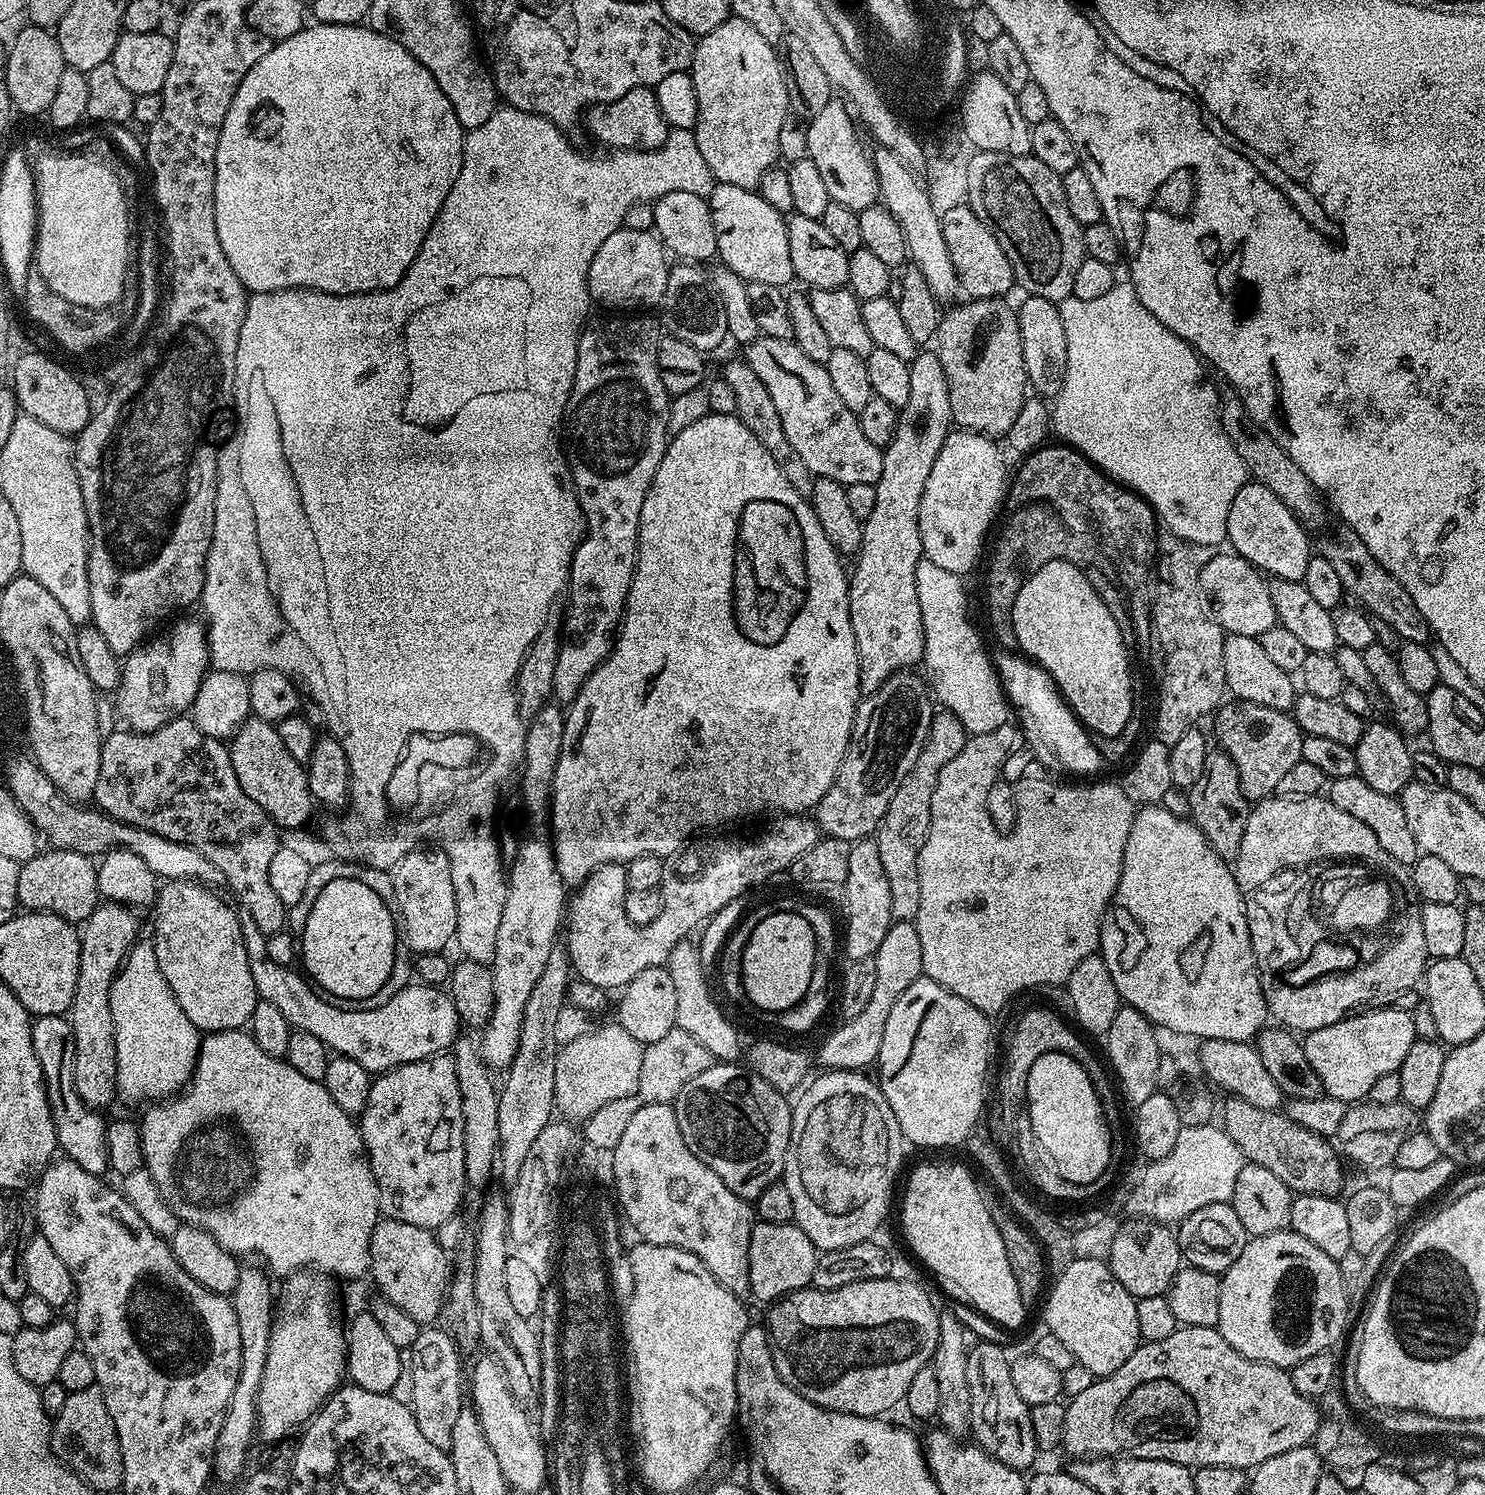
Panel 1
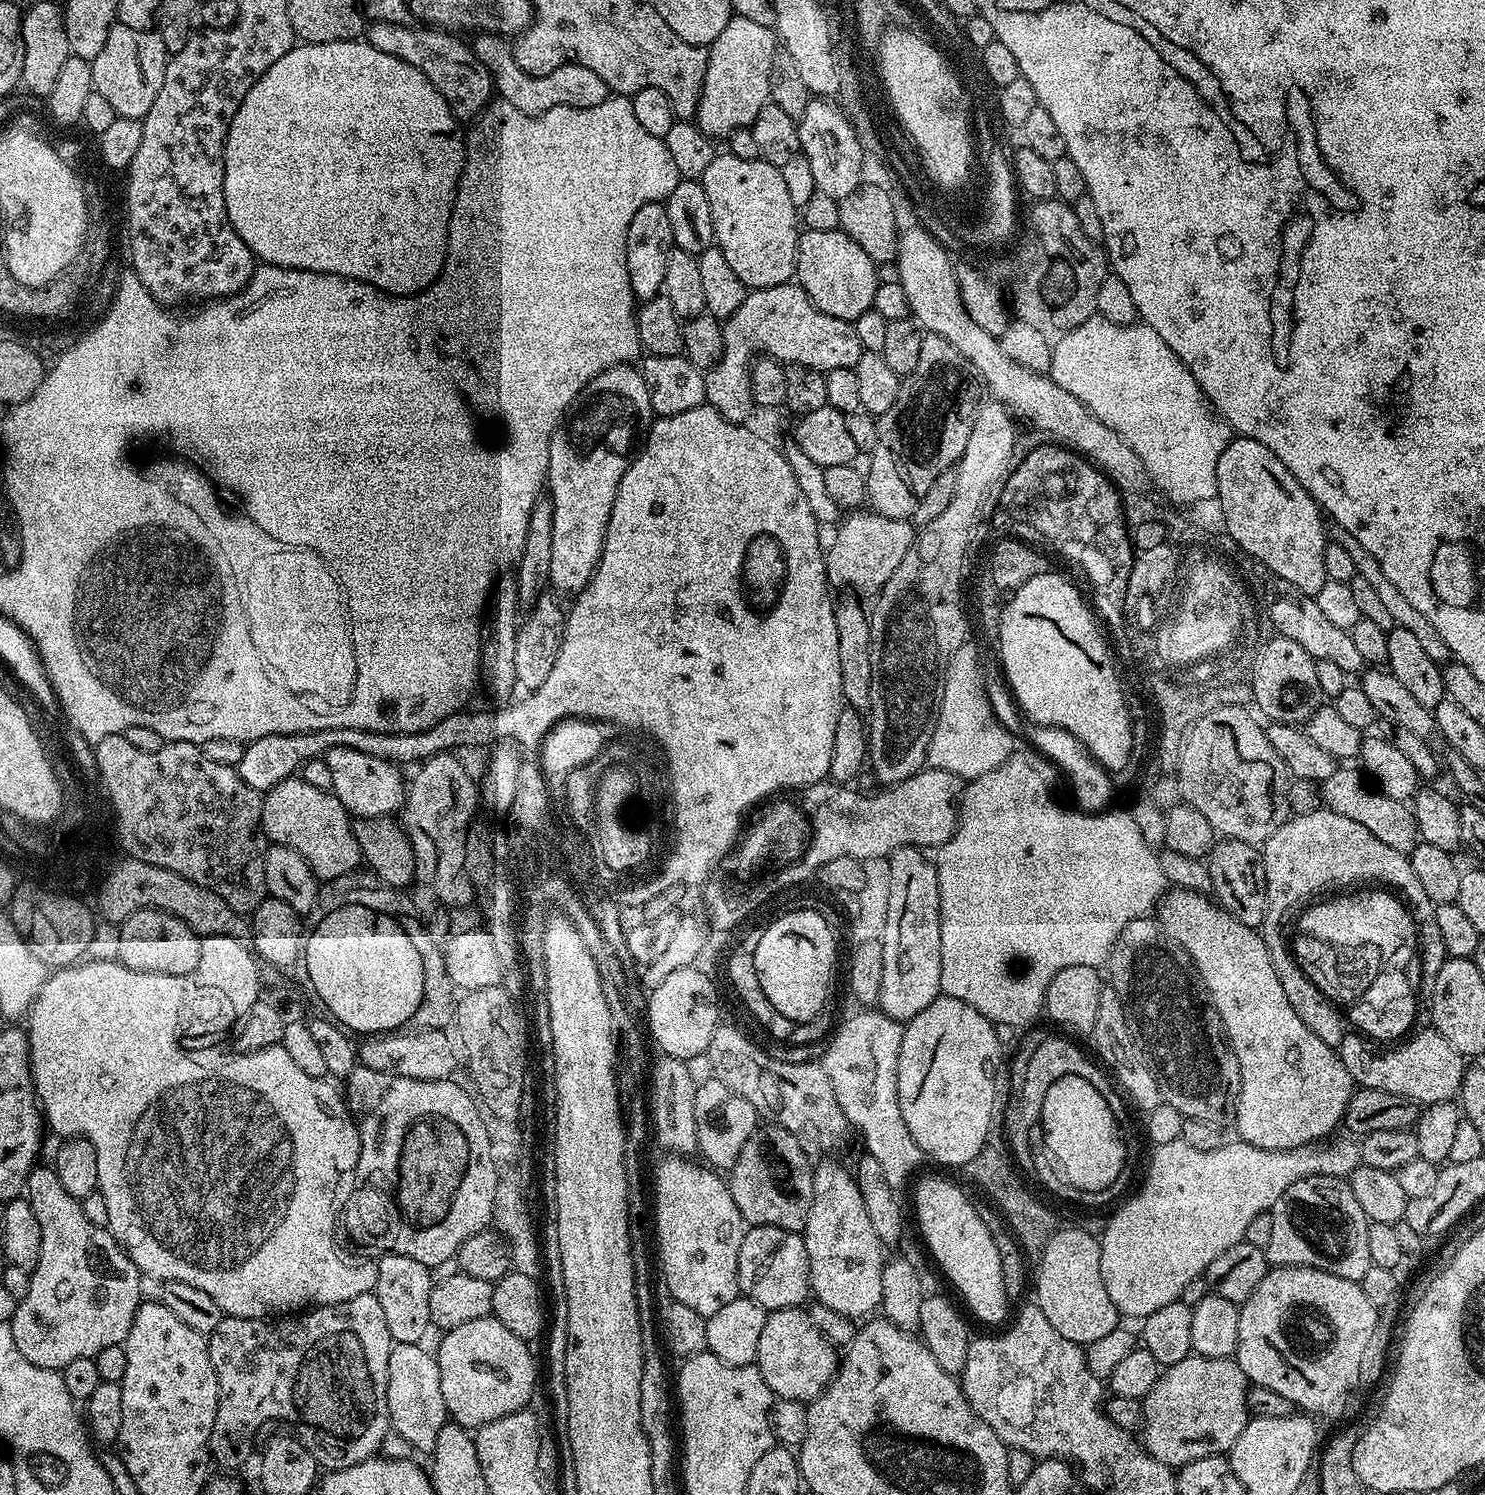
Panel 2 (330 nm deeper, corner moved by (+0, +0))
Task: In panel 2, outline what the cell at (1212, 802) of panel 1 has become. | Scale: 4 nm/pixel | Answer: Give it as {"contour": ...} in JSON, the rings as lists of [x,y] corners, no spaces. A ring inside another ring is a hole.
{"contour":[[[1224,838],[1213,843],[1206,863],[1210,870],[1211,895],[1220,907],[1238,918],[1238,922],[1259,929],[1268,913],[1268,871],[1264,869],[1261,849],[1254,844]]]}

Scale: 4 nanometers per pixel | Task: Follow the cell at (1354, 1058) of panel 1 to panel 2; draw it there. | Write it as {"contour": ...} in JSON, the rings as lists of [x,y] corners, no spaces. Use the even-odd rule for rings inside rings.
{"contour":[[[1427,1031],[1418,1033],[1413,1040],[1408,1038],[1389,1047],[1392,1048],[1389,1052],[1371,1052],[1364,1045],[1366,1040],[1363,1035],[1346,1034],[1338,1049],[1340,1061],[1342,1066],[1346,1066],[1353,1085],[1360,1088],[1386,1090],[1390,1094],[1414,1100],[1420,1106],[1452,1100],[1460,1090],[1466,1069],[1465,1057],[1461,1056],[1458,1050],[1454,1050],[1454,1046],[1450,1046],[1450,1042],[1446,1042],[1440,1032]]]}

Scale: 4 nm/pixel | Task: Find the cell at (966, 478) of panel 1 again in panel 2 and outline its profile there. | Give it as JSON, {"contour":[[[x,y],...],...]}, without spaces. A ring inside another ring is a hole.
{"contour":[[[856,510],[845,515],[835,532],[836,541],[826,548],[829,581],[833,585],[845,584],[848,587],[845,589],[848,590],[856,587],[857,593],[879,593],[890,574],[898,570],[902,558],[906,558],[914,539],[914,528],[911,523],[893,522],[868,510]]]}

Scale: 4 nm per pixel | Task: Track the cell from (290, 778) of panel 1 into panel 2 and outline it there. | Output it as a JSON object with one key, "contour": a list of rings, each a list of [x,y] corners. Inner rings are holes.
{"contour":[[[293,778],[278,782],[263,793],[260,805],[260,826],[272,844],[281,844],[294,850],[312,868],[317,881],[333,880],[361,867],[362,857],[358,838],[352,833],[350,813],[331,792],[318,790],[310,782]]]}

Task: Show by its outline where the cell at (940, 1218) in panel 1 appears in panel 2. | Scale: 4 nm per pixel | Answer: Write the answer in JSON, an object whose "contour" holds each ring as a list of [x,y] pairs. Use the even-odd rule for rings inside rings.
{"contour":[[[928,1176],[916,1188],[916,1220],[920,1223],[920,1232],[932,1251],[938,1267],[944,1271],[944,1276],[960,1291],[962,1299],[968,1303],[967,1311],[977,1316],[984,1324],[1000,1324],[1010,1307],[1003,1285],[1002,1258],[998,1248],[991,1238],[990,1230],[979,1217],[979,1210],[975,1203],[956,1184],[943,1180],[940,1176]]]}

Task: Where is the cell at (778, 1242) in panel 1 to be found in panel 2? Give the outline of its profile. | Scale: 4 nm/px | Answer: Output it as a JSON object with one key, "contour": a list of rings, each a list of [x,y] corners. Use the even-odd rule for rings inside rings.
{"contour":[[[752,1226],[745,1231],[742,1250],[738,1254],[738,1282],[745,1297],[761,1304],[764,1309],[795,1308],[810,1296],[810,1266],[799,1232],[774,1226]]]}

